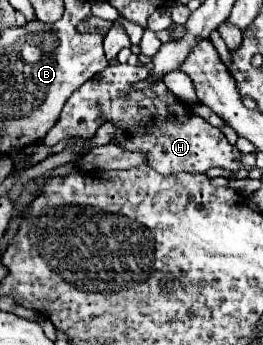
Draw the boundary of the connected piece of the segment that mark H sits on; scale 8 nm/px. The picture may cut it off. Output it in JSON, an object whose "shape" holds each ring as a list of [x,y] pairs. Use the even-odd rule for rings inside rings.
{"shape":[[[110,65],[102,71],[100,81],[86,81],[62,109],[58,125],[54,125],[48,135],[44,137],[46,145],[56,145],[64,137],[92,137],[102,121],[112,121],[118,127],[116,143],[120,147],[132,151],[148,153],[148,163],[162,175],[172,173],[204,173],[212,167],[224,167],[230,171],[240,169],[240,159],[236,157],[238,151],[228,143],[224,133],[212,127],[198,115],[190,115],[184,103],[174,97],[172,91],[166,89],[162,81],[146,87],[144,91],[134,91],[132,95],[124,95],[124,89],[130,89],[136,81],[148,77],[148,67],[130,67],[126,65]],[[100,103],[100,111],[96,105]]]}

